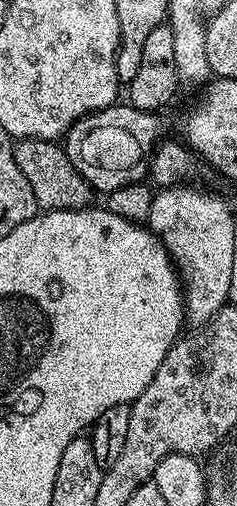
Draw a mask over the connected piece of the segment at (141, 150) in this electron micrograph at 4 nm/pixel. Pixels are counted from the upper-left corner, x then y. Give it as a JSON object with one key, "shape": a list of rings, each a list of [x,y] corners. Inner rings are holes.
{"shape":[[[115,103],[107,109],[99,109],[89,117],[81,117],[66,132],[64,148],[68,159],[77,165],[90,188],[102,195],[131,185],[133,181],[142,181],[160,141],[158,119],[155,114],[135,109],[129,103]]]}

